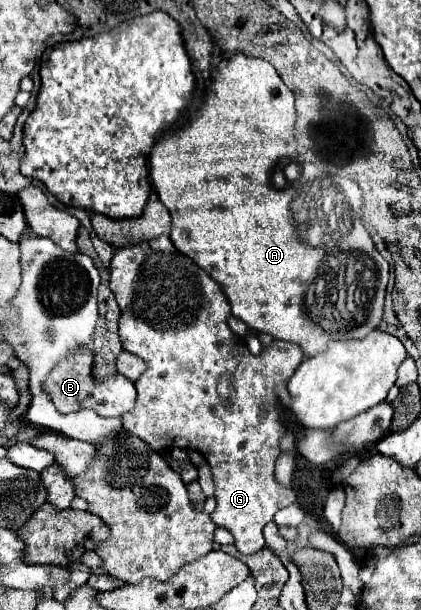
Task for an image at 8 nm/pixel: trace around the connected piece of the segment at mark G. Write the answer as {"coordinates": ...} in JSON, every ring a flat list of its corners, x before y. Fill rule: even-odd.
{"coordinates":[[158,237,116,249,110,265,110,289,122,311,118,321,122,347,148,363,148,371,136,381,136,405,132,411,122,415,124,429,146,441,158,453,168,453,176,447,202,453,212,467,216,489,214,497,218,505,210,515,212,521,216,527,224,527,234,535,234,545,242,555,260,551,266,545,262,535,264,525,272,521,276,511,296,501,294,489,280,485,274,477,274,463,280,455,278,441,284,431,276,411,278,397,274,387,288,381,294,369,302,363,304,355,300,357,300,347,288,341,272,341,270,347,264,347,262,355,252,355,246,341,234,335,226,323,230,303,222,287,204,269,198,269,190,259,182,257,170,237],[182,289,190,297,188,301,180,299]]}

